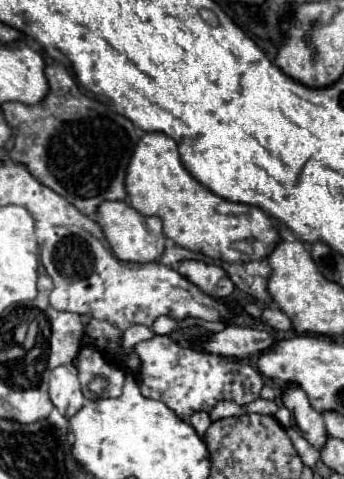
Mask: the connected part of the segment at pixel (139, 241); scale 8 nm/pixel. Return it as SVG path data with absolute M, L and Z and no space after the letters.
M103 201L101 209L97 211L97 223L101 225L113 253L121 261L131 263L149 263L157 261L165 251L165 235L163 235L163 221L159 217L145 217L135 211L125 201Z

